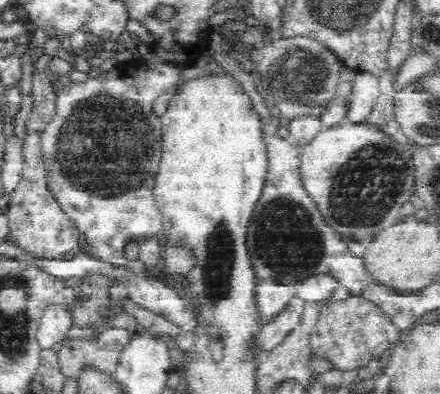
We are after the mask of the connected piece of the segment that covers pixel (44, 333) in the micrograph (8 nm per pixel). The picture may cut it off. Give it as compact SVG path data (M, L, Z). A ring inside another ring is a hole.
M50 305L42 314L35 338L42 351L51 350L56 343L67 338L67 332L73 325L73 316L66 305Z

